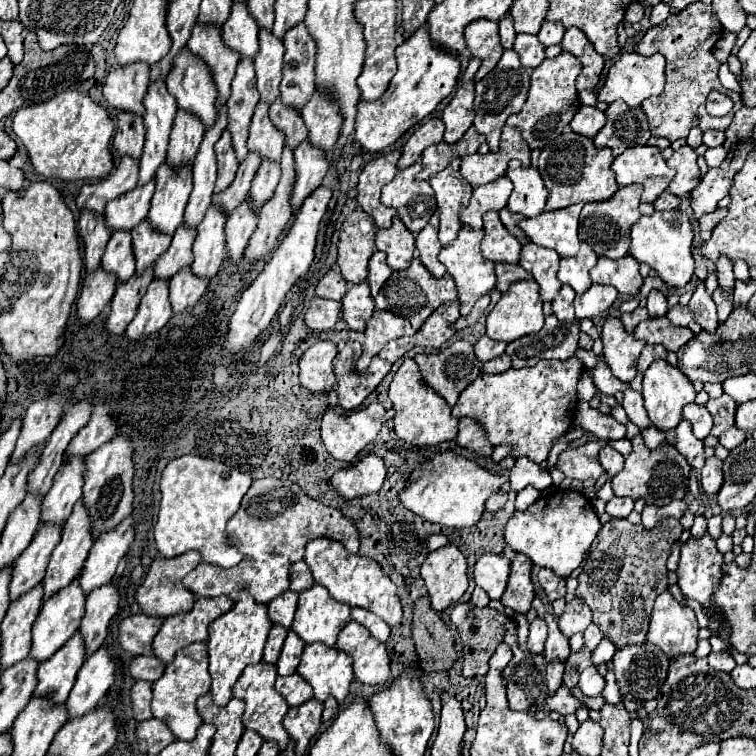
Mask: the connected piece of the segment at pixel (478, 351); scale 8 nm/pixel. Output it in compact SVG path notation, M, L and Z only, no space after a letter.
M481 336L475 344L475 356L481 360L481 362L487 362L487 360L493 360L497 356L501 356L505 352L505 342L495 342L487 336Z

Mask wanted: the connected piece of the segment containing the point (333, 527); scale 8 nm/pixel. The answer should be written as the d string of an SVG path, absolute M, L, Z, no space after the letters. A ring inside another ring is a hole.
M263 478L255 480L243 496L241 508L227 522L227 536L235 542L235 548L245 558L257 558L261 552L287 556L291 562L303 558L305 544L315 538L339 540L349 554L357 554L359 538L347 536L341 530L341 522L349 520L339 510L333 510L313 498L309 498L295 482Z

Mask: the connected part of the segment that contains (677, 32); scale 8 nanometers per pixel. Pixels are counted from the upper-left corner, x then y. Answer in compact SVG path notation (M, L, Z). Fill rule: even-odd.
M695 2L695 4L687 6L685 10L681 10L677 14L671 14L665 22L661 22L657 26L651 26L645 32L645 36L637 44L637 52L643 54L643 56L651 56L651 54L659 52L667 58L665 90L659 96L647 98L641 104L643 112L649 118L649 128L651 128L653 136L663 136L671 142L677 140L677 138L685 138L691 130L691 120L693 120L695 114L701 116L701 122L699 122L701 130L727 130L727 126L731 124L733 114L743 106L741 96L737 92L725 90L719 82L719 76L717 76L719 62L713 58L711 48L721 38L721 34L723 34L723 28L717 22L717 18L713 16L711 6L707 6L703 2ZM711 90L725 92L735 102L733 110L727 116L715 118L715 116L705 112L705 100L707 100Z

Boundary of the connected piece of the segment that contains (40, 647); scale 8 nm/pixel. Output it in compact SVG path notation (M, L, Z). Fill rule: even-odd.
M75 578L71 582L71 586L63 588L61 592L57 592L53 598L49 598L43 604L43 608L33 624L33 644L31 644L27 658L37 660L37 662L45 662L47 658L51 658L79 630L79 622L83 618L83 612L85 612L85 596L83 596L83 590Z

